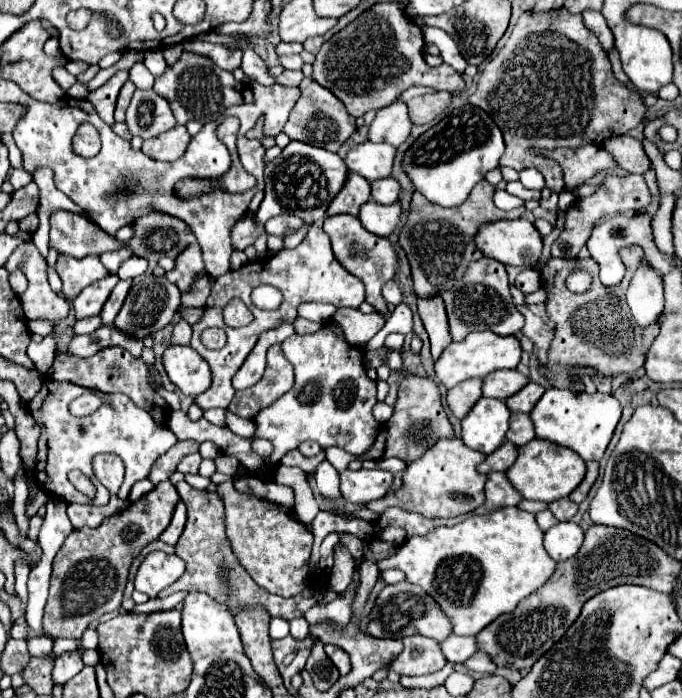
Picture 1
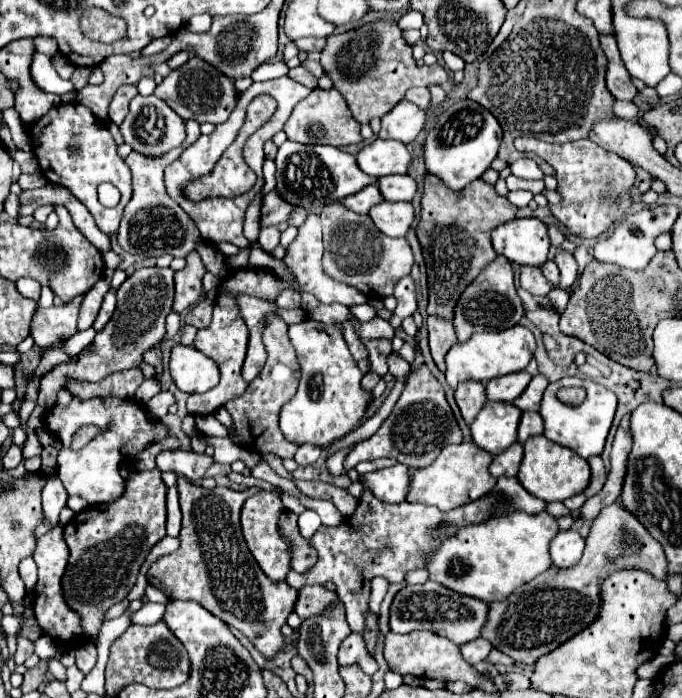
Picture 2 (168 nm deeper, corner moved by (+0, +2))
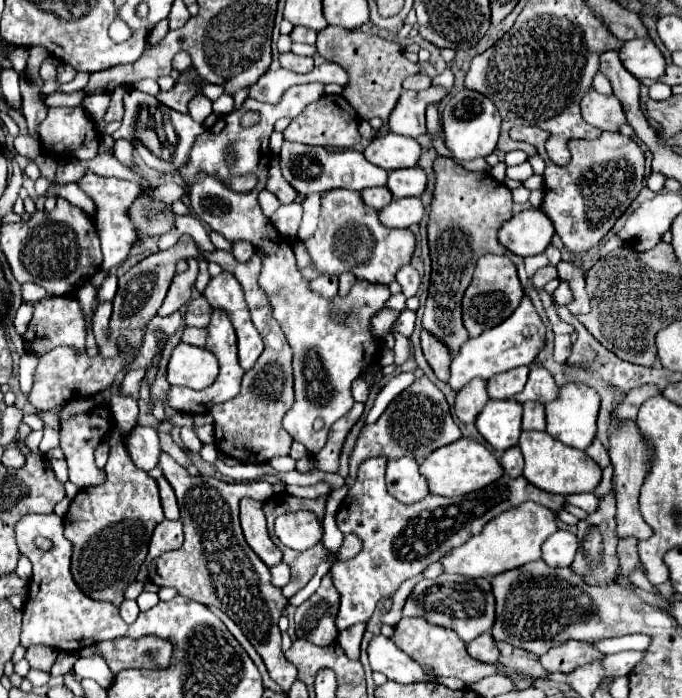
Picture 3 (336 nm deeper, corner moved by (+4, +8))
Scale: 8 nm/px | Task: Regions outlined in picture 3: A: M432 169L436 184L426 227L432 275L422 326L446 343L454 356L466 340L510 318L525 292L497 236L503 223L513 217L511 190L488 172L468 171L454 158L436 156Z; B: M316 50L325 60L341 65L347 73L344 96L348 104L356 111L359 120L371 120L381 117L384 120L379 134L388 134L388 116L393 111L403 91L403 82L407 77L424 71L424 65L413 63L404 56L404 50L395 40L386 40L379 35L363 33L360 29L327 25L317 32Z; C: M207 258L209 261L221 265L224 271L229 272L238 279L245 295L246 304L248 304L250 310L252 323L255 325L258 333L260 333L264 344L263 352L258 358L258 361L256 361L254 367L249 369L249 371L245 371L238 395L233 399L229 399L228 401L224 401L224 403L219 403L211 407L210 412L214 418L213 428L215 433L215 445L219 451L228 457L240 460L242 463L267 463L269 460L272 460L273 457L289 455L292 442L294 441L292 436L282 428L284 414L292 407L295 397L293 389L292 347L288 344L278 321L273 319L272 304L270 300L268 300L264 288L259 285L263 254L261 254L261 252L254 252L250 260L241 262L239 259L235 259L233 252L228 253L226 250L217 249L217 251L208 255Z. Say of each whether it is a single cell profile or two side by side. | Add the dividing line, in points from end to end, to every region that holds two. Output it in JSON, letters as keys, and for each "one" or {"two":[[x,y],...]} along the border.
{"A":{"two":[[505,254],[487,253],[475,264],[471,280],[460,303],[461,321],[469,337]]},"B":"one","C":"one"}

